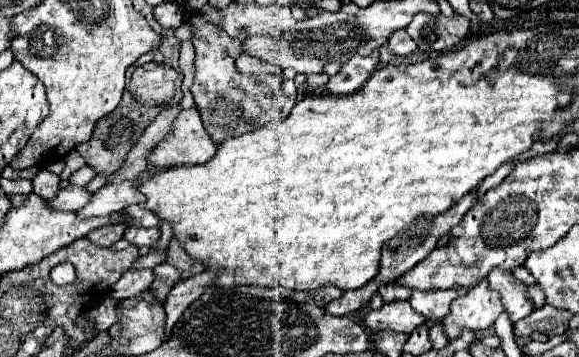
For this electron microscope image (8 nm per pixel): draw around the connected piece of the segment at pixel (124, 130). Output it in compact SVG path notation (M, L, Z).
M129 93L123 95L121 103L117 105L117 109L113 113L109 113L107 117L99 119L99 123L95 125L93 137L87 143L79 143L77 151L83 155L83 159L87 161L87 165L91 165L97 173L105 173L111 175L115 173L115 169L121 167L121 163L127 157L127 151L139 141L139 137L143 135L145 127L163 111L165 107L145 107L139 101L135 101L133 97L129 97Z

